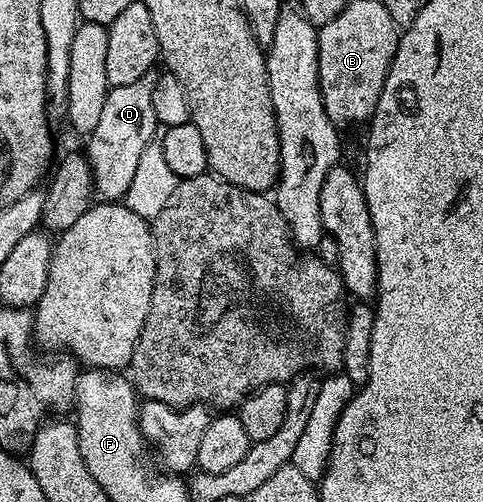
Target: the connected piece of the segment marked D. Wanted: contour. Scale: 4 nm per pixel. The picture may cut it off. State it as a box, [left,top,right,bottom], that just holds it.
[85,70,157,201]

